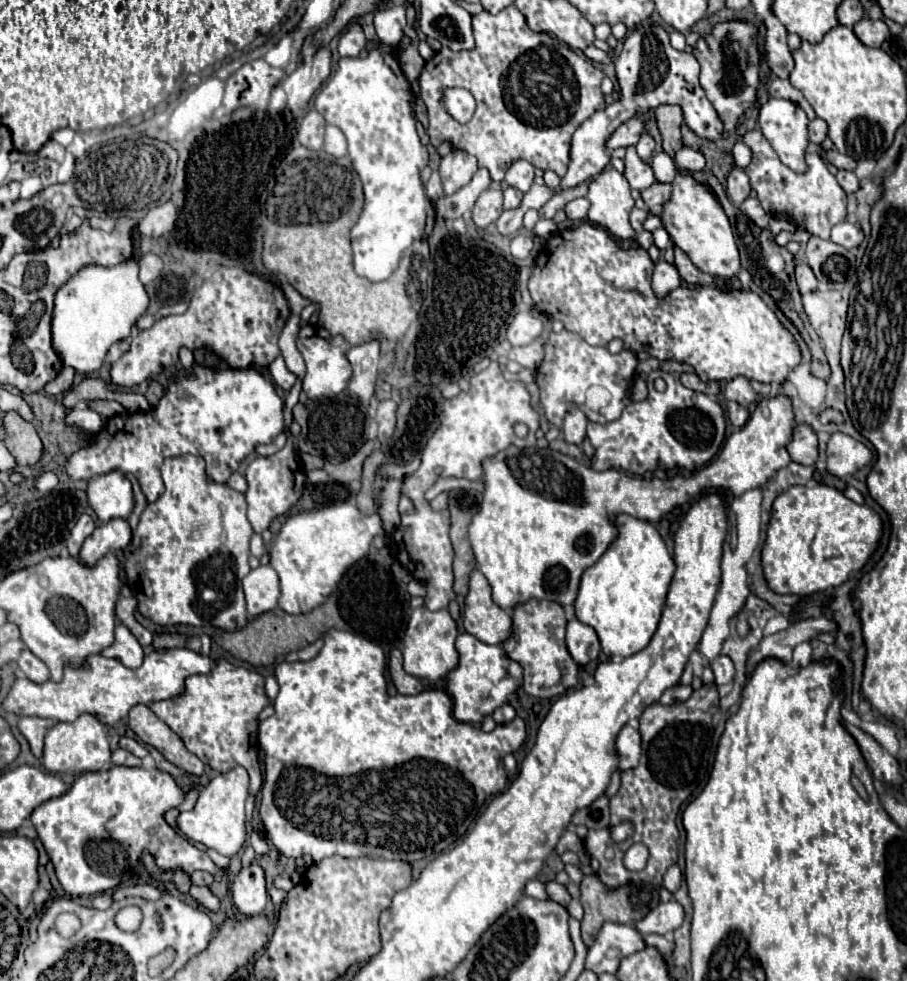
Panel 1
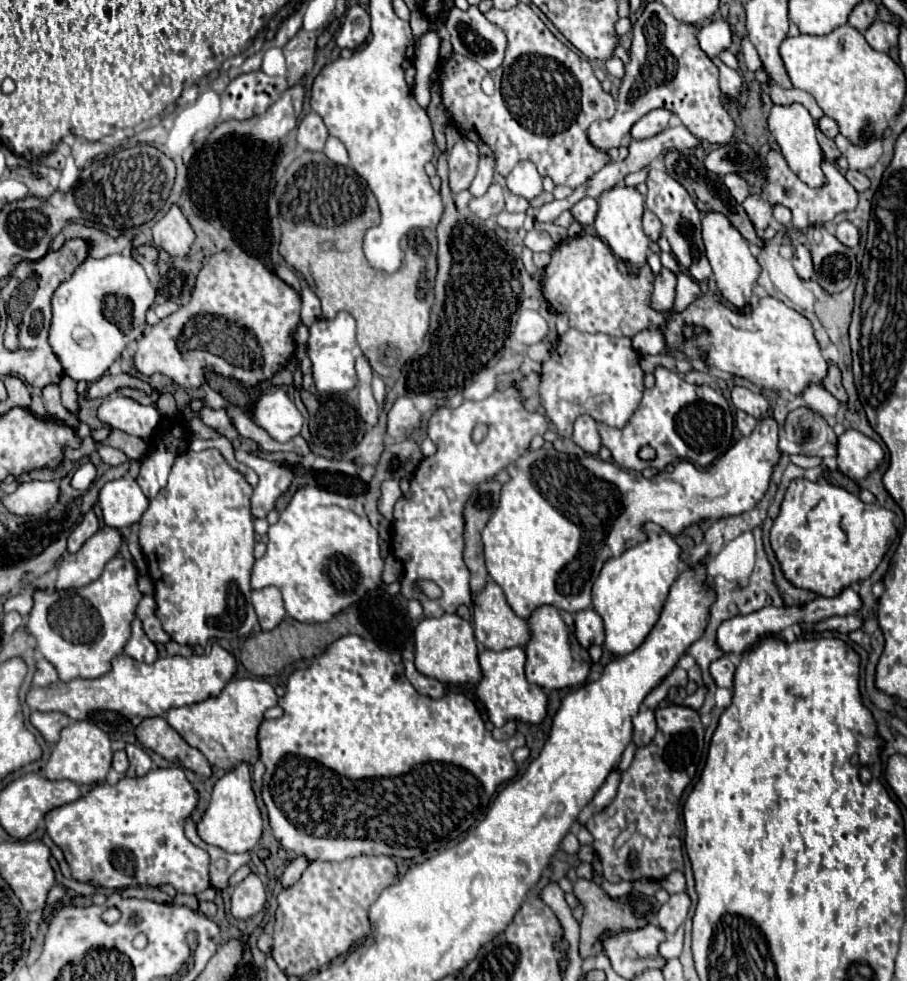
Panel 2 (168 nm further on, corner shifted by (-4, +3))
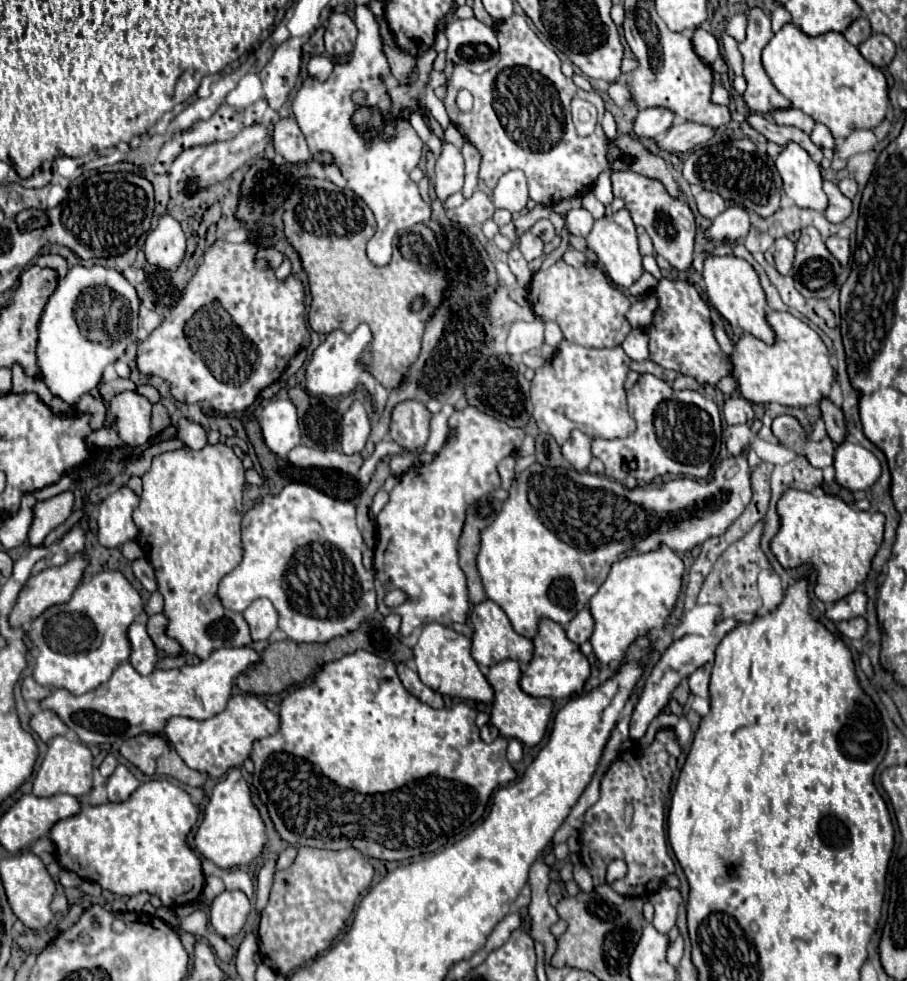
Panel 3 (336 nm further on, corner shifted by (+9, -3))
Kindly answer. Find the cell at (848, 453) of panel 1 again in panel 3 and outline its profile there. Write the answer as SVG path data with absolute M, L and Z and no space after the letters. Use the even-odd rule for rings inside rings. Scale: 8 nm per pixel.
M850 439L836 447L834 469L836 481L850 491L868 489L880 477L880 461L876 455Z

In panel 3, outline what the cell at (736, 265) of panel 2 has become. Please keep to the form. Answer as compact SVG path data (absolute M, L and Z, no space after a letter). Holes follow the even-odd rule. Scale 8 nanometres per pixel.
M734 255L726 257L708 257L704 261L704 281L706 281L706 297L710 305L732 325L742 329L742 333L750 333L756 339L772 345L774 331L766 321L766 293L760 285L760 277L754 267L746 259L738 259Z

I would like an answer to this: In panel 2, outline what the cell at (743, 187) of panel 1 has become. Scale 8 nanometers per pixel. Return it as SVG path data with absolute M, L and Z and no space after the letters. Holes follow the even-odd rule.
M737 173L725 175L725 177L723 177L723 183L727 185L727 189L731 191L731 195L735 197L737 203L743 203L743 199L749 195L749 185L747 185L747 181L745 181L741 175L737 175Z

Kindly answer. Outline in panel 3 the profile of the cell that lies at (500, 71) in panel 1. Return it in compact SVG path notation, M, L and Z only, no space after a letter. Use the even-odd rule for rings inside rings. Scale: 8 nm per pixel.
M512 15L496 25L496 35L500 41L500 63L492 67L490 71L482 75L474 75L466 67L456 65L452 79L448 81L448 95L444 99L444 107L448 111L448 117L454 125L462 127L466 139L480 151L482 155L482 167L480 167L480 179L494 189L498 179L512 169L520 169L526 173L528 179L528 192L530 199L540 205L554 205L562 199L572 199L584 195L588 189L594 187L598 175L608 169L606 161L606 137L602 131L602 125L596 125L596 131L588 137L578 137L572 117L570 117L570 101L574 97L584 97L598 109L598 121L602 121L604 113L604 101L596 91L582 91L578 89L572 79L564 77L560 71L560 59L558 55L548 49L540 37L528 27L526 19L520 15ZM460 89L468 89L474 95L474 107L470 113L462 113L456 107L456 93Z

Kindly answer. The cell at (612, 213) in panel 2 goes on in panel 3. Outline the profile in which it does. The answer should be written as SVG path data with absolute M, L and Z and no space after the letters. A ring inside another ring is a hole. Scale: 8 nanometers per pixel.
M620 209L618 213L612 213L610 217L598 219L590 231L590 235L586 237L588 249L596 253L598 261L604 265L604 271L608 275L608 279L620 287L620 289L628 289L634 281L640 279L640 275L644 273L642 267L642 255L638 253L638 239L636 239L636 227L632 223L632 217L626 209Z

